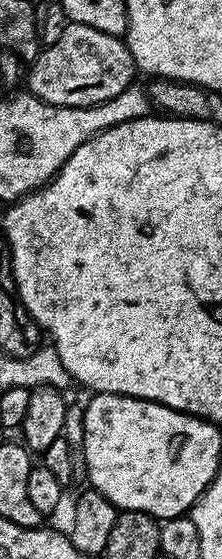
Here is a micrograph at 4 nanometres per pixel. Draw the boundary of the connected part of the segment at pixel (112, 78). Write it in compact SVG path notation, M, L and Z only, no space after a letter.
M68 24L63 30L59 42L47 44L37 53L32 65L33 77L28 77L28 91L38 96L41 101L51 106L64 108L86 108L107 102L107 98L115 98L115 94L123 94L133 83L135 58L129 53L129 45L122 37L103 34L103 30L91 30L91 26Z

